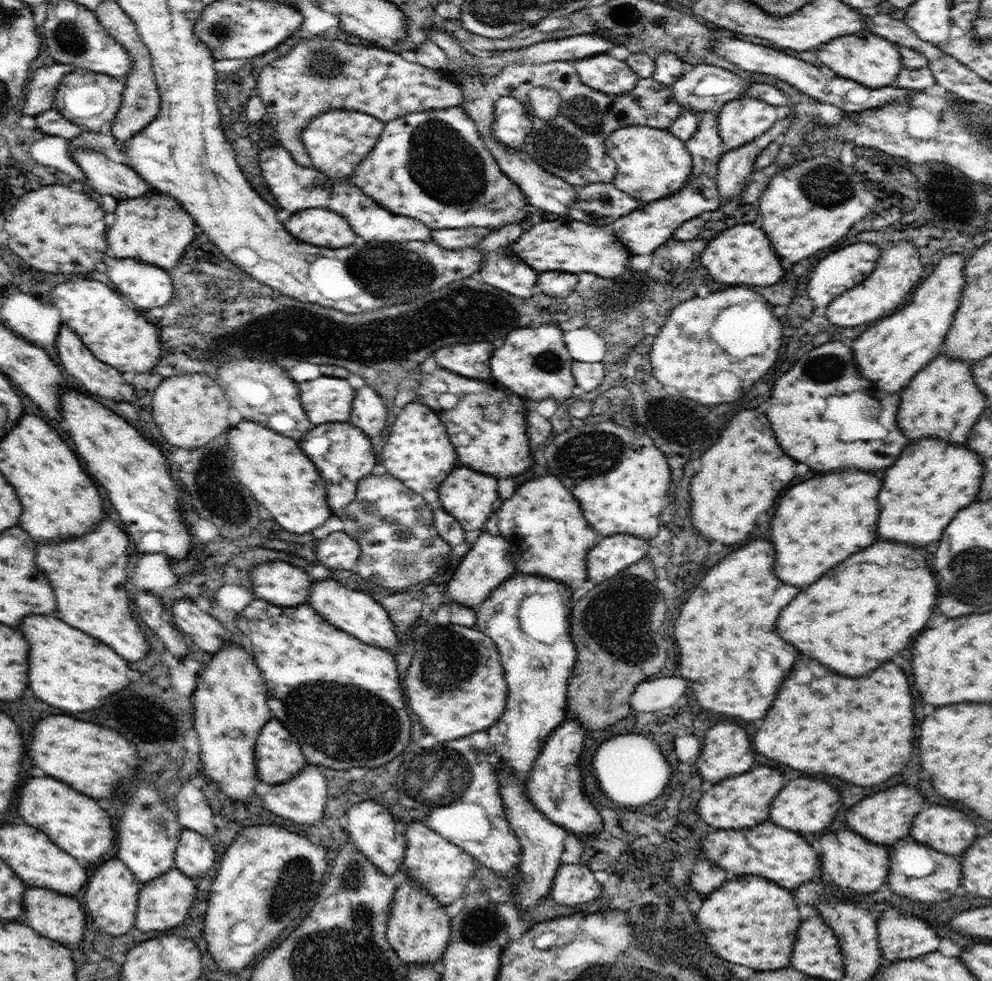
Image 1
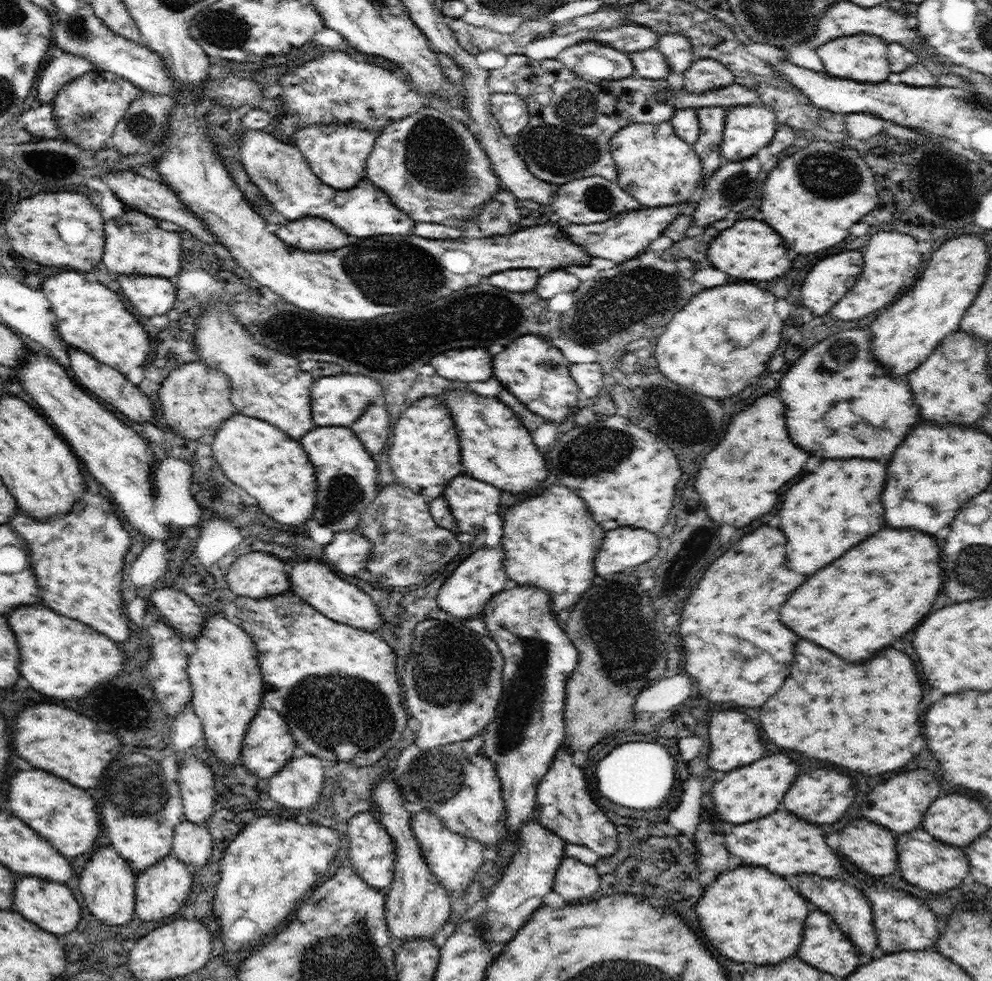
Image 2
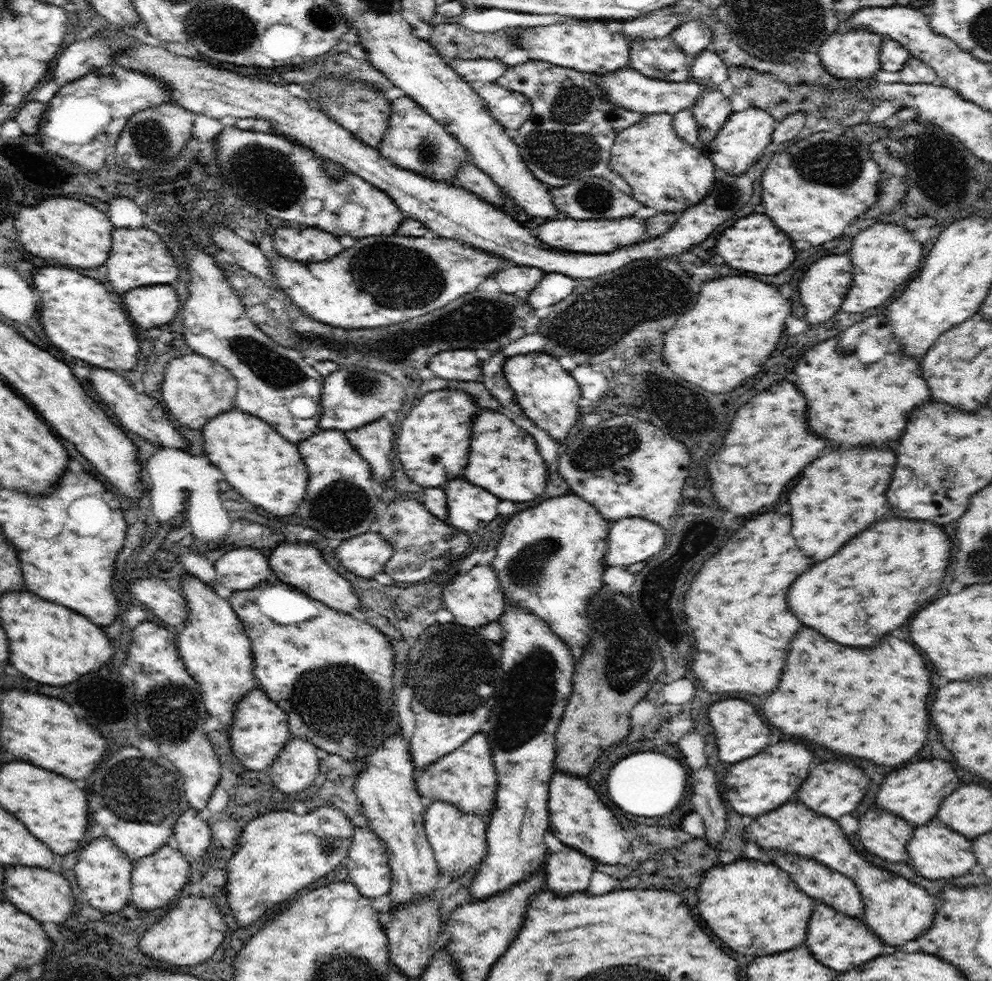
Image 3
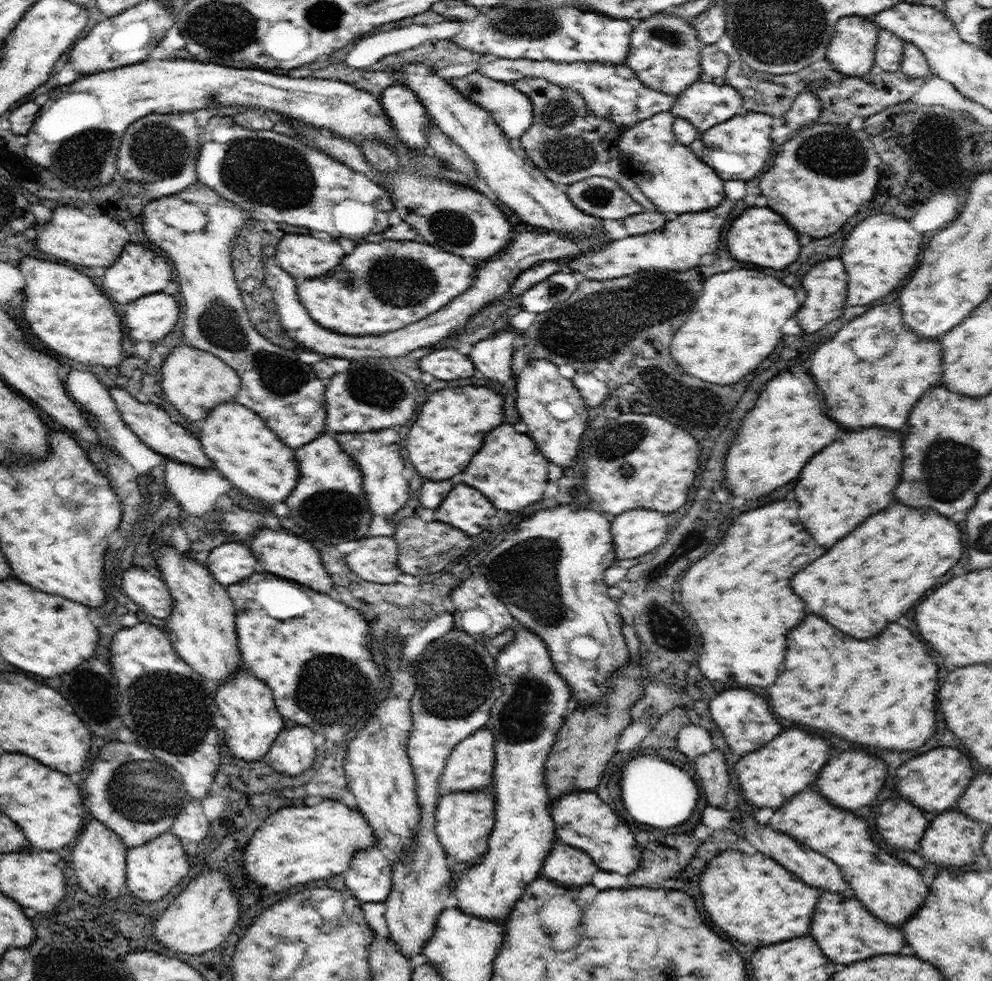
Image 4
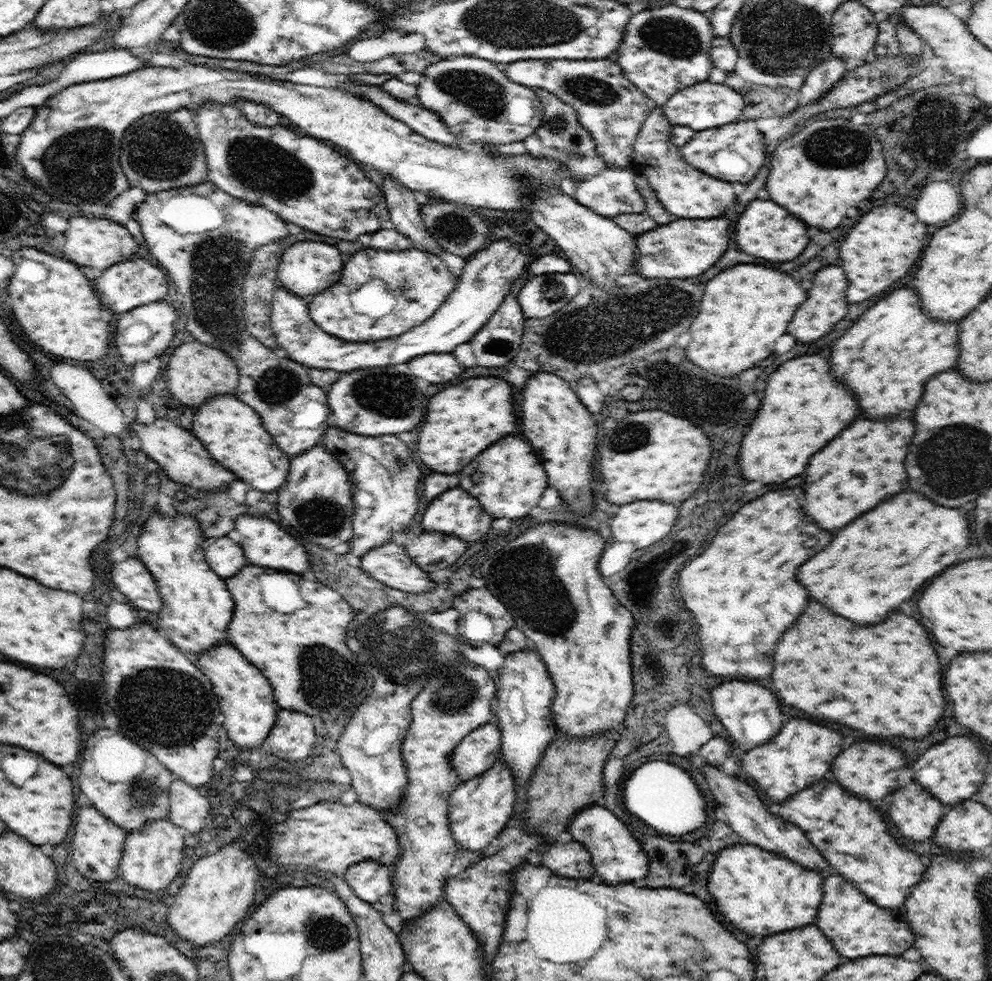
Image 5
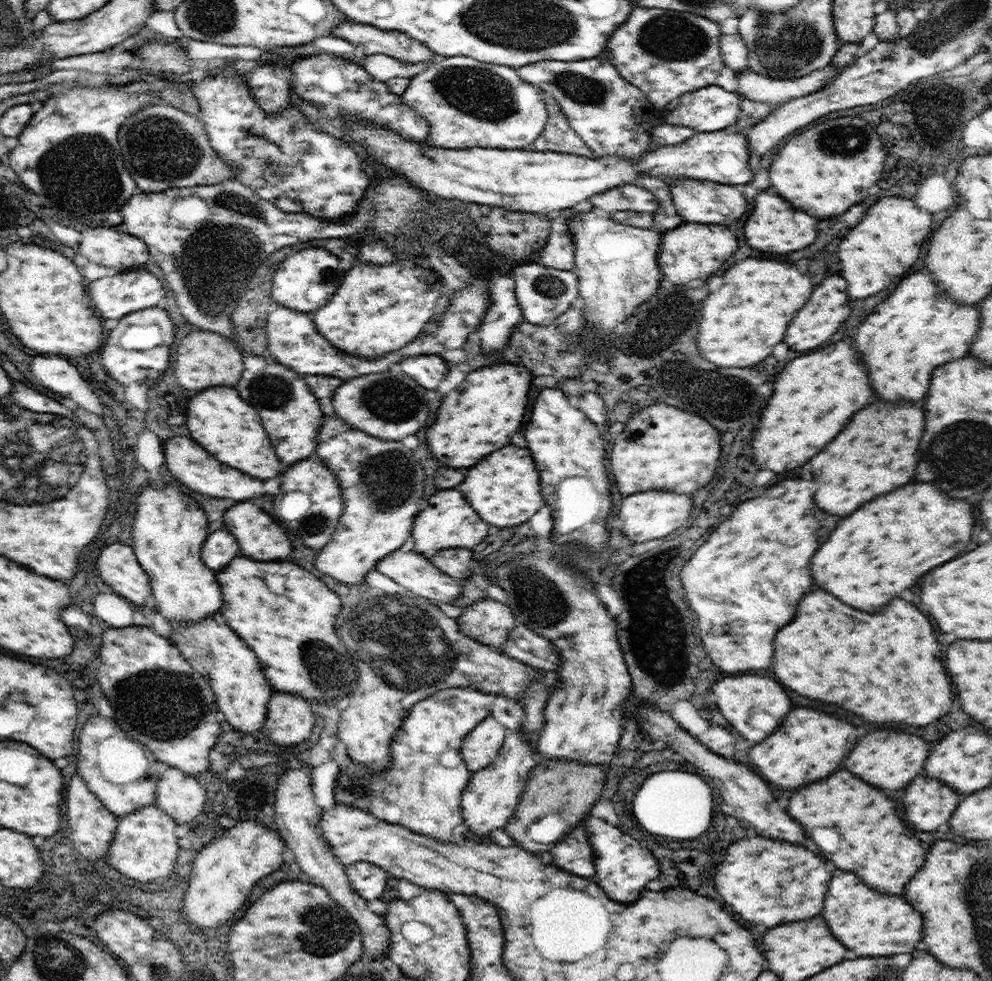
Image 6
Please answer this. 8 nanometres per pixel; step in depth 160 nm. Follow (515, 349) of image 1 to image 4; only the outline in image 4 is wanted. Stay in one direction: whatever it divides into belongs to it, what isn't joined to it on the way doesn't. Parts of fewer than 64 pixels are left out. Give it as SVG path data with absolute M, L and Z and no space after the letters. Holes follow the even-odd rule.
M540 358L528 359L528 364L513 382L516 396L514 403L522 422L528 426L528 436L536 442L540 452L560 468L568 468L575 462L584 431L590 426L588 406L576 385L562 376L552 361Z

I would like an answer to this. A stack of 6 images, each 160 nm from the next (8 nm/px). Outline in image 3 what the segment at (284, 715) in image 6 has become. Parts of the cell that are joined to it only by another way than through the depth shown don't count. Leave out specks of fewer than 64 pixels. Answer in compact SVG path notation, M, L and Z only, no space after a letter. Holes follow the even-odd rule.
M291 737L270 766L272 782L286 794L309 787L317 777L322 753L311 740Z

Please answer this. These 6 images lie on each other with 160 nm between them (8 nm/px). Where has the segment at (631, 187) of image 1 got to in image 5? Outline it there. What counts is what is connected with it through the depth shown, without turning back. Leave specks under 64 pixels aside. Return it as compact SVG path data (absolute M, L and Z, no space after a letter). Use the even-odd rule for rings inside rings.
M662 107L652 109L635 140L630 168L638 179L644 177L650 183L657 199L676 218L708 219L722 216L724 210L736 202L732 184L690 166L683 159L679 147L672 142L672 127Z

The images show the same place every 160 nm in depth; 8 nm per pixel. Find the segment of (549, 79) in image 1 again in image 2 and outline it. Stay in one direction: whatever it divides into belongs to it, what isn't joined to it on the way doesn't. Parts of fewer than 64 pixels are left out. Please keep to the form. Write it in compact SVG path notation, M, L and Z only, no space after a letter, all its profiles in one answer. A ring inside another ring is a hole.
M516 54L508 55L506 66L492 70L488 77L492 92L517 93L527 102L530 118L518 134L517 153L534 176L558 186L595 175L617 182L611 138L630 123L670 120L676 107L661 94L674 89L675 83L673 79L650 80L637 75L593 83L571 72L558 58L534 60Z

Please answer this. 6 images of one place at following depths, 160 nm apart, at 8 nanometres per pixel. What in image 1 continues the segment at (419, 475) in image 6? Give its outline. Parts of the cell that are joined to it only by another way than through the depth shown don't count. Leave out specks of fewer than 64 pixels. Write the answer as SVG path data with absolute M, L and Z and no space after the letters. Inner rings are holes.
M364 386L356 390L350 423L356 424L362 432L372 438L386 428L386 416L388 416L386 412L386 405L382 403L380 395L372 388Z

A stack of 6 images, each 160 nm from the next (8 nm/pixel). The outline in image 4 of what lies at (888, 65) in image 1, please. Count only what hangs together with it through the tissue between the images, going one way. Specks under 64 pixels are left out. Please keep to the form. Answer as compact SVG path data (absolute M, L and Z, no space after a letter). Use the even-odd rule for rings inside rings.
M842 17L835 24L835 33L825 50L825 58L836 72L863 77L875 63L878 33L870 18Z

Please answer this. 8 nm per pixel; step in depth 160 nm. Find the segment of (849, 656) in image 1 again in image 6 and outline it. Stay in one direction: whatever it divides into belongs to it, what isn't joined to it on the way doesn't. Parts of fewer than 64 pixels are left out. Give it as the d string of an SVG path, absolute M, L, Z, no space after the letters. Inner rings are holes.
M928 482L904 484L902 488L896 488L886 496L870 500L868 504L864 504L864 508L858 508L856 512L852 512L852 516L842 518L838 522L828 542L822 544L816 556L812 558L814 584L824 590L828 586L830 594L834 594L838 600L858 610L870 614L880 612L878 608L886 606L904 588L910 588L928 570L956 558L960 550L970 542L972 528L974 528L974 516L972 516L972 506L968 502L948 496L946 492L936 488L936 484Z

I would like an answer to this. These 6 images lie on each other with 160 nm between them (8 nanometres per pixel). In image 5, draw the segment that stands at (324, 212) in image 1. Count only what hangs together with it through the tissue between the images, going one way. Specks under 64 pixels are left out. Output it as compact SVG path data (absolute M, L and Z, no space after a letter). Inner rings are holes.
M312 240L298 241L285 248L280 264L278 264L277 280L292 294L302 299L310 298L338 282L343 268L344 263L340 251L334 245L316 240L314 242Z

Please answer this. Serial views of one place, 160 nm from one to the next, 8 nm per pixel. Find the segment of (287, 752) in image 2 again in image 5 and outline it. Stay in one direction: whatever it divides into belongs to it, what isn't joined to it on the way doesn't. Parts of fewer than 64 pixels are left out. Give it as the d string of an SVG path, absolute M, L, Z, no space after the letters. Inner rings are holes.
M226 642L209 648L198 656L197 667L210 679L225 716L223 729L236 746L254 748L264 744L276 722L278 706L271 682L248 660L236 646Z

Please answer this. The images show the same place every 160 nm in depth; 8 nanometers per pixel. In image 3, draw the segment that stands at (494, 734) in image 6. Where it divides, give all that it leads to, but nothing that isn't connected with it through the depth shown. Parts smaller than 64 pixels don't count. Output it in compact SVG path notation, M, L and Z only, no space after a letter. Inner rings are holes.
M484 732L476 733L469 738L462 746L455 751L449 752L446 756L436 760L422 773L416 772L417 791L421 796L427 796L433 801L446 801L459 808L464 814L480 815L486 823L489 822L495 807L495 792L498 786L497 772L493 763L493 750Z

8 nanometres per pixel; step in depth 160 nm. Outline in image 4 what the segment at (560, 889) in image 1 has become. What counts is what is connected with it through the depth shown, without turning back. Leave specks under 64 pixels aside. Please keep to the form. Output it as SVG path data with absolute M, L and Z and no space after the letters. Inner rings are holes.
M556 840L544 860L540 875L564 887L570 887L574 884L590 884L598 871L599 868L589 854Z

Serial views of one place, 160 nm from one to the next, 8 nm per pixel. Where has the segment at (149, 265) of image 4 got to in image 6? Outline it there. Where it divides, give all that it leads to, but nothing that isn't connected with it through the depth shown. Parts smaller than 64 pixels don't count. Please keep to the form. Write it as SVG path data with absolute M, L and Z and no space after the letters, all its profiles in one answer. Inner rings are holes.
M139 267L128 271L120 271L113 276L102 277L90 284L88 292L92 296L92 302L94 302L96 310L104 318L116 318L116 320L121 320L130 311L156 307L158 302L166 296L166 291L162 288L162 283L160 283L158 277Z

